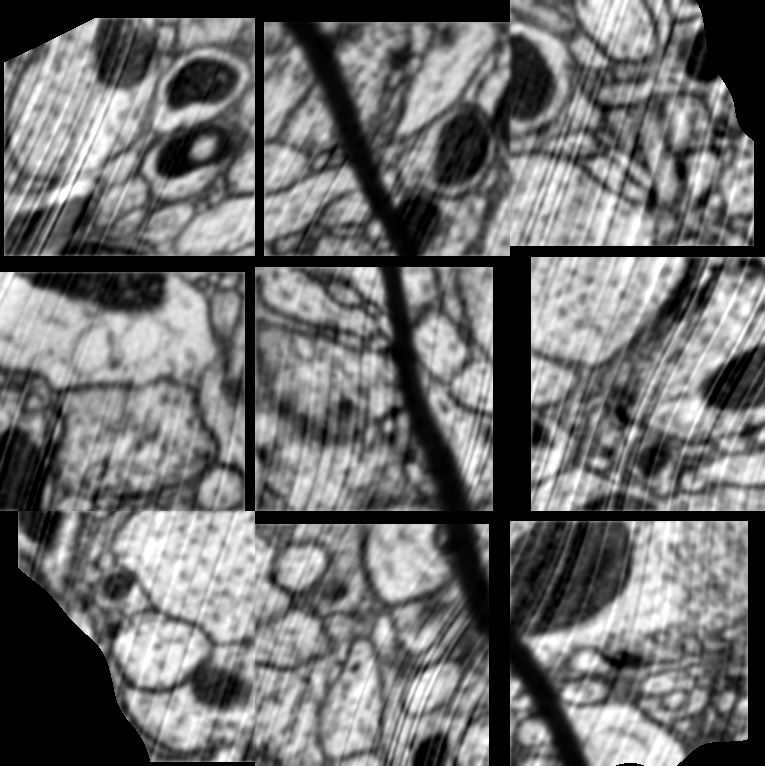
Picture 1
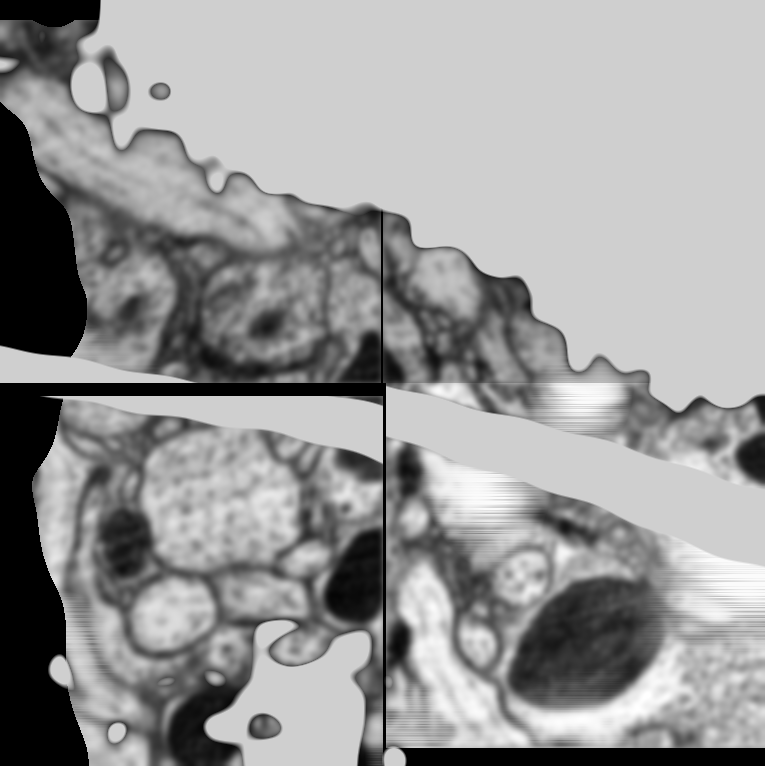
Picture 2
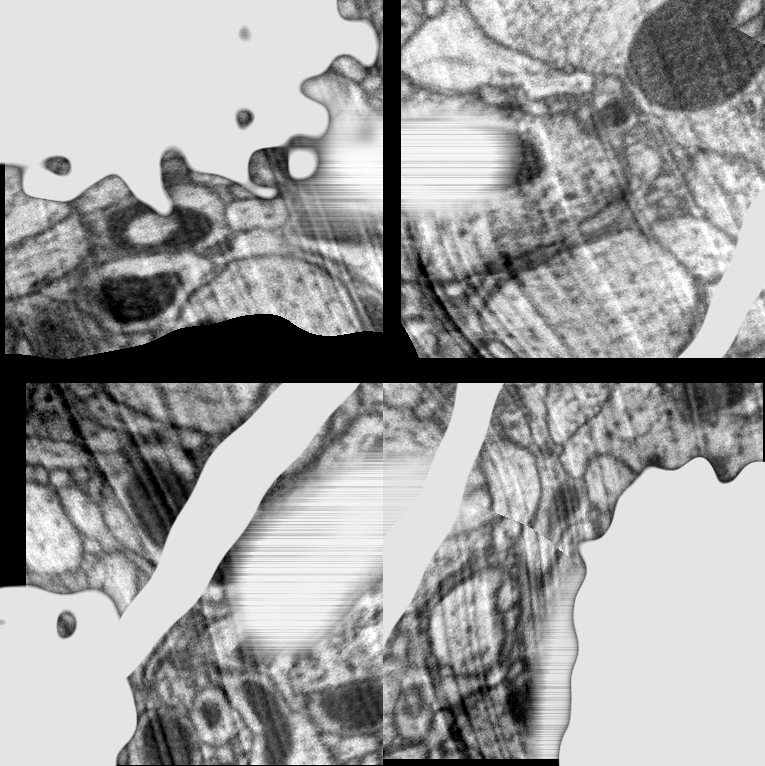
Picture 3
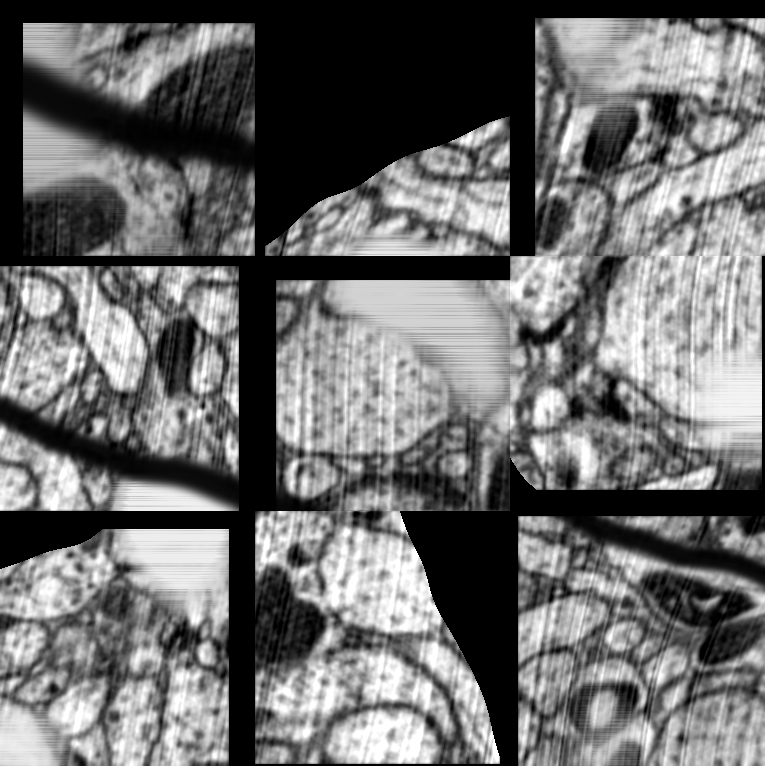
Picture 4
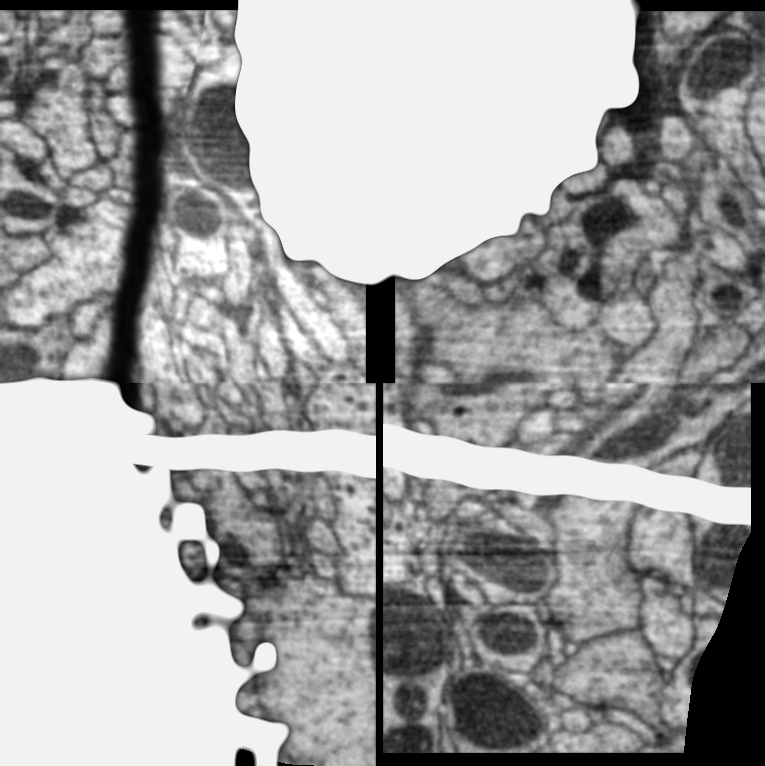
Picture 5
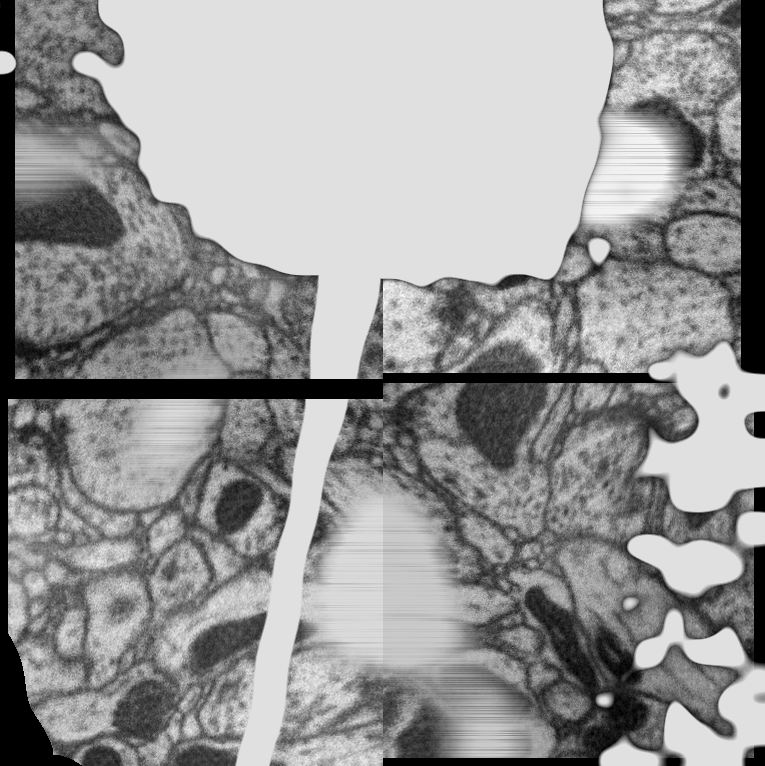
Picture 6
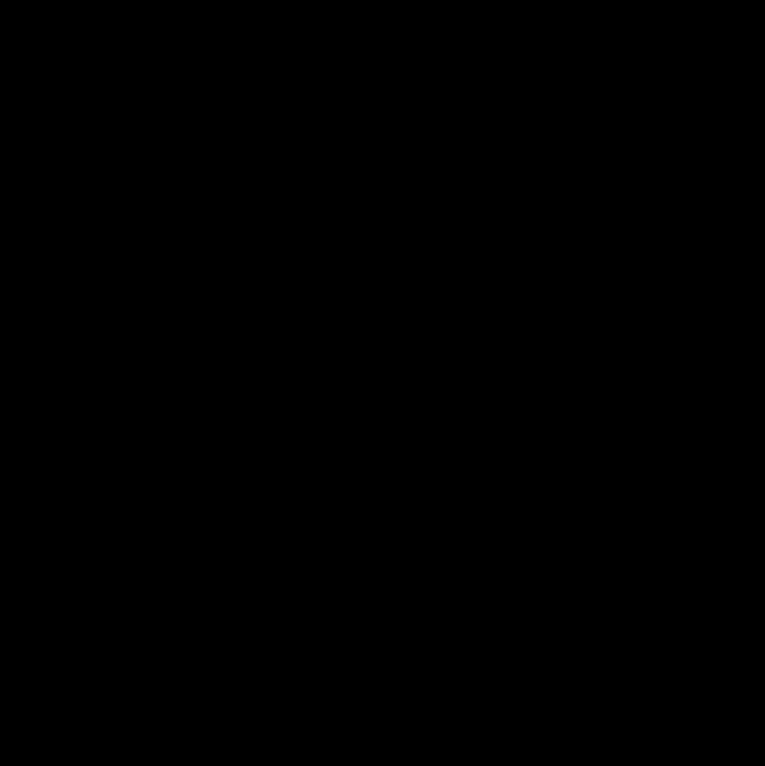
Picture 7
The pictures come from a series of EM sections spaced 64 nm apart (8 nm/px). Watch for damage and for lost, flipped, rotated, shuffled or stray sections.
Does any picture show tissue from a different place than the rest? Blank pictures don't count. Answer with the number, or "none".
5

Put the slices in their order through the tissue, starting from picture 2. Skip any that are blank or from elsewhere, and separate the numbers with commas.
2, 6, 4, 3, 1

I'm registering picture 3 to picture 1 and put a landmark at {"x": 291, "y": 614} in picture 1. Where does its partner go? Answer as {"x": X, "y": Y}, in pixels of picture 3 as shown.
{"x": 595, "y": 502}

